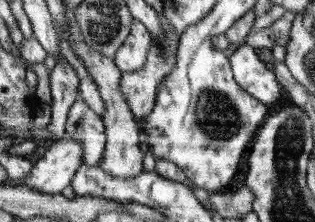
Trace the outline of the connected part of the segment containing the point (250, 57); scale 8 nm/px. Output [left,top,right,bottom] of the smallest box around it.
[229,46,281,110]

